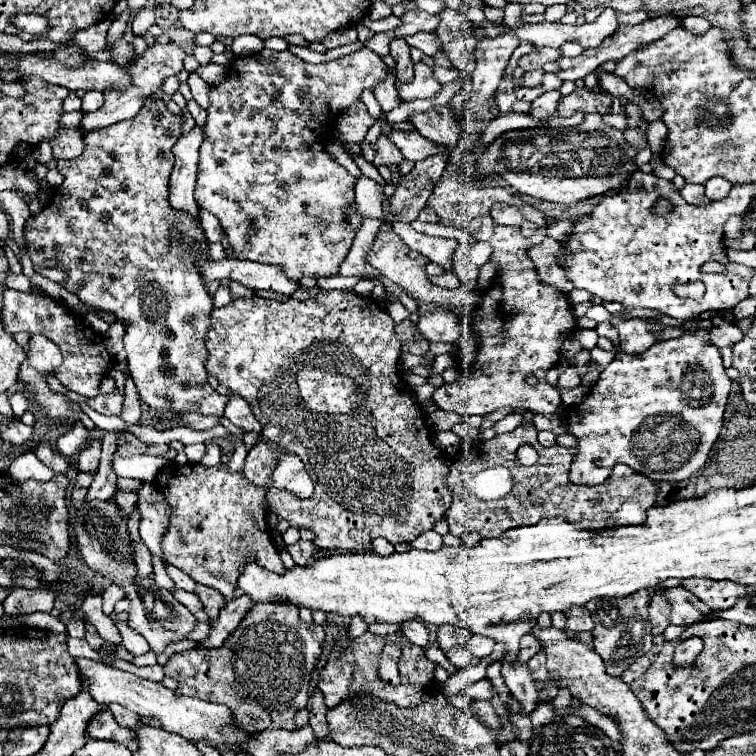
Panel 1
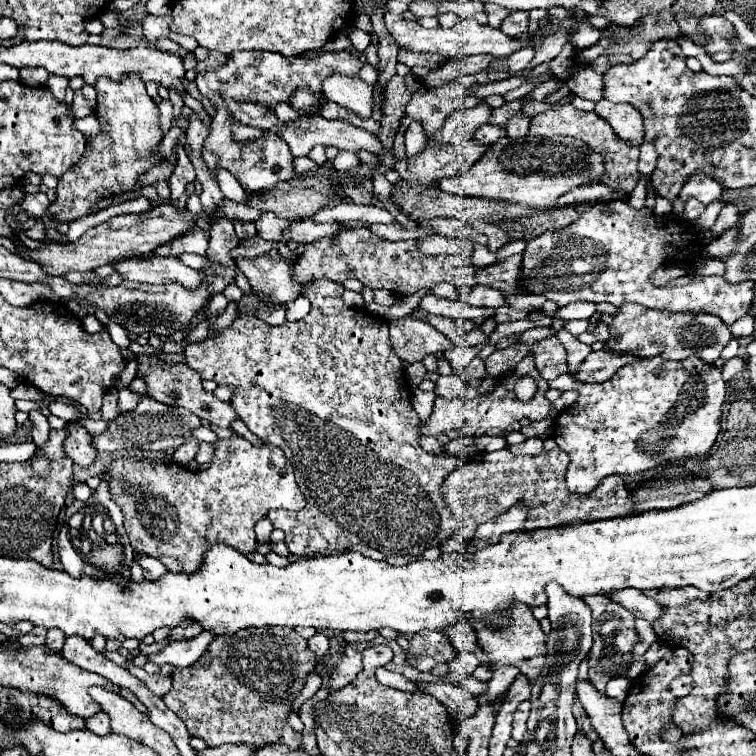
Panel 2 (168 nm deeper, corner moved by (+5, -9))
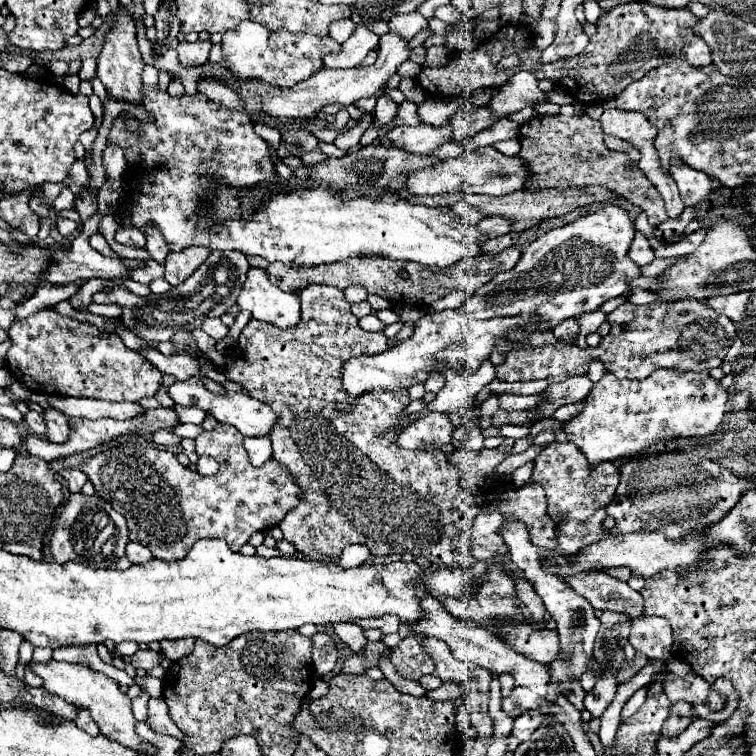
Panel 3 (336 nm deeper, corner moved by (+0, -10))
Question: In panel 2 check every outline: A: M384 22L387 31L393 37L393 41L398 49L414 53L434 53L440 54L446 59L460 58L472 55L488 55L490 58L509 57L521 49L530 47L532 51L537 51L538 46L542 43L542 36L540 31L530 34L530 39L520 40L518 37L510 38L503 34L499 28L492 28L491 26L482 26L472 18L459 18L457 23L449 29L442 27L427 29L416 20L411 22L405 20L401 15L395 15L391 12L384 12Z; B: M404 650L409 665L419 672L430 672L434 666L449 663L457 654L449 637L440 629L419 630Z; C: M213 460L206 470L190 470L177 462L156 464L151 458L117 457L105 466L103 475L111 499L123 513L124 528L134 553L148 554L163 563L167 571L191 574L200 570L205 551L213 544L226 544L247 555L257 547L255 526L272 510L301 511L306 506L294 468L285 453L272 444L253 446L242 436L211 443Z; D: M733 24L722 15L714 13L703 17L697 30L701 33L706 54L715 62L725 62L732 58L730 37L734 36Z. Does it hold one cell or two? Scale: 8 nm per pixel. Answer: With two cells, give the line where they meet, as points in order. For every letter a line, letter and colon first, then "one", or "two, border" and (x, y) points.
A: one
B: one
C: one
D: one

